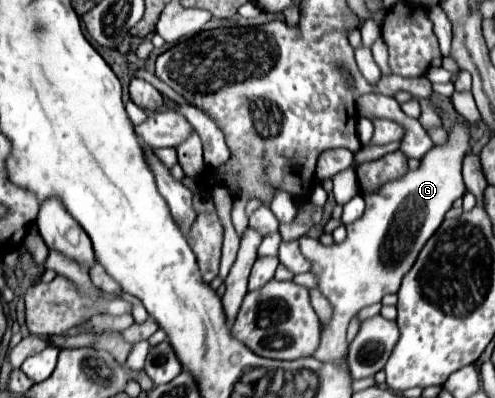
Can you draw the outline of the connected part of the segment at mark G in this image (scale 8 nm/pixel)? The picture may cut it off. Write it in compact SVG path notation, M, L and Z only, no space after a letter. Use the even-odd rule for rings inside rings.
M455 124L447 134L447 142L443 146L433 146L421 158L421 164L419 164L417 170L405 172L405 176L401 176L401 180L391 180L389 184L383 184L381 192L373 192L373 196L363 196L363 200L367 204L365 214L359 220L355 220L353 224L347 226L345 242L333 244L333 246L323 246L319 240L313 240L309 236L303 236L299 240L301 252L313 262L311 272L315 272L317 278L319 278L319 290L333 304L333 318L327 324L327 328L323 328L321 346L317 348L313 358L317 358L321 362L339 364L347 356L347 338L345 336L347 336L349 320L361 308L365 308L369 304L375 304L375 302L381 302L381 298L385 294L393 294L393 292L399 290L401 278L409 272L409 268L417 260L417 254L423 248L423 244L441 226L441 222L445 218L445 212L451 208L451 204L465 194L461 164L463 164L463 158L465 158L467 150L469 150L469 140L471 140L469 126L467 124Z

